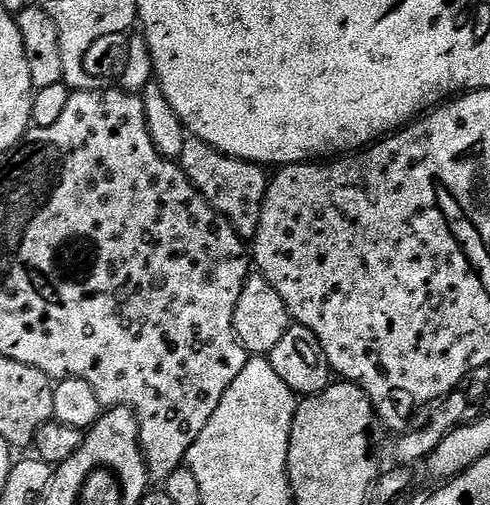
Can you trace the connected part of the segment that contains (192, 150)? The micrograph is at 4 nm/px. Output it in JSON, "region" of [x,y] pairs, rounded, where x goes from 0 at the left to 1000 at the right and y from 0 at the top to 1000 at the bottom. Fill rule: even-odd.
{"region":[[[394,269],[380,275],[367,327],[388,362],[412,382],[412,394],[449,430],[463,432],[496,475],[516,475],[522,455],[531,451],[531,420],[547,366],[545,339],[524,321],[469,313]]]}

